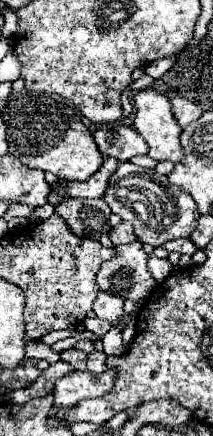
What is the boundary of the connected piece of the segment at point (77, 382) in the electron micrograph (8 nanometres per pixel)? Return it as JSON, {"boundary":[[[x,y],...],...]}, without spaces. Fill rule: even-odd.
{"boundary":[[[108,367],[102,375],[92,375],[88,371],[72,371],[56,381],[56,397],[54,411],[70,409],[78,405],[82,399],[100,397],[112,391],[114,379],[118,377],[116,367]]]}

